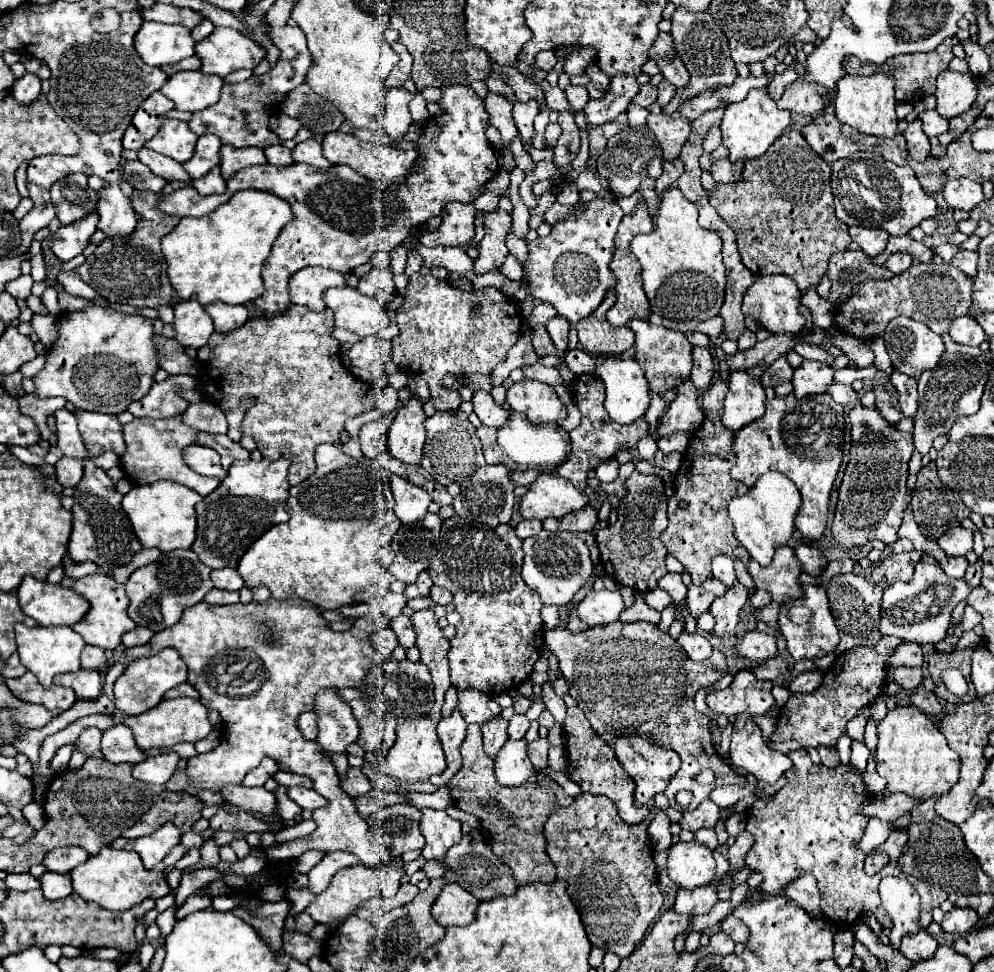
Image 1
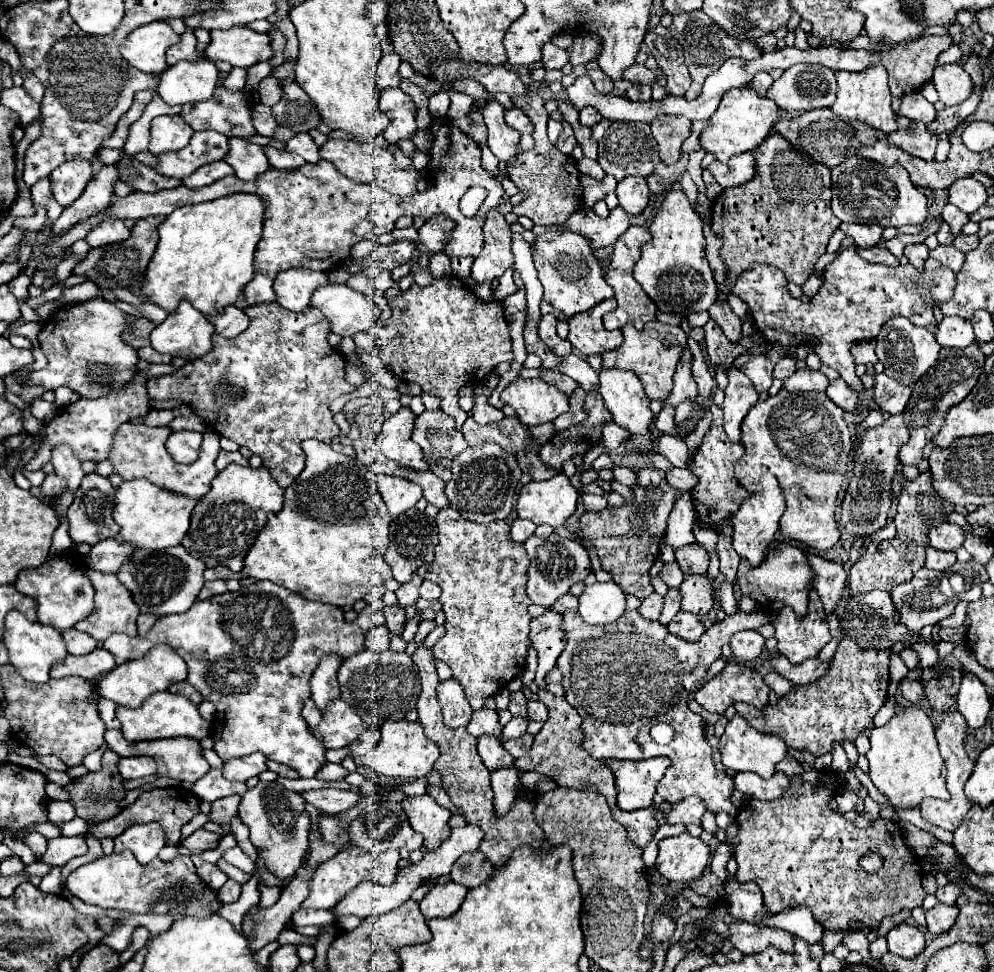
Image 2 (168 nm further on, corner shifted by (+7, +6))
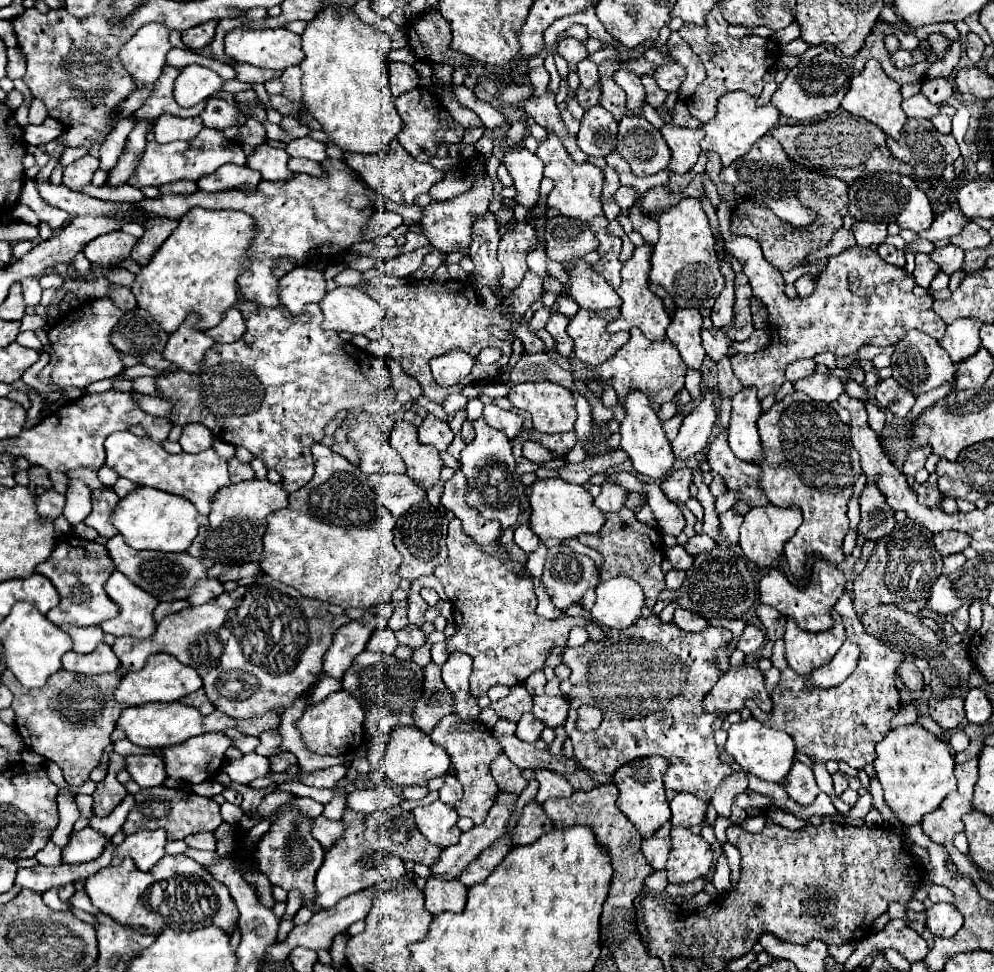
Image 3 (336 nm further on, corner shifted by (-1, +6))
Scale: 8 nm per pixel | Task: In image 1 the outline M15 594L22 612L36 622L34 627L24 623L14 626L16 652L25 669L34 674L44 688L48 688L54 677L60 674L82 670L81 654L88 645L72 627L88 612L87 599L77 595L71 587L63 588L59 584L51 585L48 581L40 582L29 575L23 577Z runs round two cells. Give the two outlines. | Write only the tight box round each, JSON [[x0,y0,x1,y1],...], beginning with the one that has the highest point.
[[15,575,89,627],[14,623,88,688]]

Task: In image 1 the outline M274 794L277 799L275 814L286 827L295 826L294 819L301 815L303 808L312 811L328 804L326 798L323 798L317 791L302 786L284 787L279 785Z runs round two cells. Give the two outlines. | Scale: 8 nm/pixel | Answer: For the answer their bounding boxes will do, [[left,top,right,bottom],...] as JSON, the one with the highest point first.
[[274,785,301,827],[286,787,328,810]]

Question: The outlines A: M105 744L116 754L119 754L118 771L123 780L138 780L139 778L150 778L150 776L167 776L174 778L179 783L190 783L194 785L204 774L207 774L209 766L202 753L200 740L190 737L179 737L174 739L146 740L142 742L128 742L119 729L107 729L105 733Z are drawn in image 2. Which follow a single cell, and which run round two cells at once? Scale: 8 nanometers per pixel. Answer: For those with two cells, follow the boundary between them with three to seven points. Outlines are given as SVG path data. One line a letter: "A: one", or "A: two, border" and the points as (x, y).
A: two, border (119, 757), (149, 756), (156, 763), (157, 773)

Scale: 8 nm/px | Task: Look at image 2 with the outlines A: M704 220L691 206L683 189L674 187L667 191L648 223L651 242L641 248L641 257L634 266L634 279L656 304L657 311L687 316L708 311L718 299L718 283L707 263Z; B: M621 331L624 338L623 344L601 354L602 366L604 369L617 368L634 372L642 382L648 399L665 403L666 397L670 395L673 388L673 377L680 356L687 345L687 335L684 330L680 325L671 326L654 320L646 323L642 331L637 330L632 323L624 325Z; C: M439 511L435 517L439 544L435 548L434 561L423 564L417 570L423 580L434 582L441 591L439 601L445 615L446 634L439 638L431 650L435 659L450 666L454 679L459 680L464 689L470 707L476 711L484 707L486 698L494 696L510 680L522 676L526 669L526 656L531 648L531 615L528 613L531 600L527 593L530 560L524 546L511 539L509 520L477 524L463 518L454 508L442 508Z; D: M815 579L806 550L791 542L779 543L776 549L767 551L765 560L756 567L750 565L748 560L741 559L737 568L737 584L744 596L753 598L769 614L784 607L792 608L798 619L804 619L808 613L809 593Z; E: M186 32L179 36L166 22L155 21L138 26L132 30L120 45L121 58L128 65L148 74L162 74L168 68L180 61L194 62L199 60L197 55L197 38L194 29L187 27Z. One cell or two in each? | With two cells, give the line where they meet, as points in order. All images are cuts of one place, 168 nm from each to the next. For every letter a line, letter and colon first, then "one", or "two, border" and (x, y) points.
A: one
B: one
C: one
D: one
E: two, border (180, 36), (164, 53), (165, 62), (168, 65)

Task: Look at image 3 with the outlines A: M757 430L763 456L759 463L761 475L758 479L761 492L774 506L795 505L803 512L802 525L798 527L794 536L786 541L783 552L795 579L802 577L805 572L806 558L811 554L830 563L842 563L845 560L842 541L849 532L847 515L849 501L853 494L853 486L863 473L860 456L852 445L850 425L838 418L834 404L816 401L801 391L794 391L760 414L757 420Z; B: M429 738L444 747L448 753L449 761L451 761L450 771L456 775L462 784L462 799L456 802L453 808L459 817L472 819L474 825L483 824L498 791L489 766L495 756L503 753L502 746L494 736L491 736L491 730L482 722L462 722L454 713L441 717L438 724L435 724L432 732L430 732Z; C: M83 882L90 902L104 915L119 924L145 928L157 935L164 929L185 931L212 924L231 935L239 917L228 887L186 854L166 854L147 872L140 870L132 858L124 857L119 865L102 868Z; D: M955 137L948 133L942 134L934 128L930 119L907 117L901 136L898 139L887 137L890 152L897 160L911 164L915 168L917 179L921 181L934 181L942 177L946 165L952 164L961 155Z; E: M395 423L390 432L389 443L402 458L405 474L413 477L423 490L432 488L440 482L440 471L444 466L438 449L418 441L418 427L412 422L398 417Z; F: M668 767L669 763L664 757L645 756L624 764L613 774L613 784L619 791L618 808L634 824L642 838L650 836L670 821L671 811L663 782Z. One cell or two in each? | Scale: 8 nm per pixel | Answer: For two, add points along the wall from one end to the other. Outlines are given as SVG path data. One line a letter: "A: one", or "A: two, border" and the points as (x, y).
A: one
B: one
C: one
D: one
E: one
F: one

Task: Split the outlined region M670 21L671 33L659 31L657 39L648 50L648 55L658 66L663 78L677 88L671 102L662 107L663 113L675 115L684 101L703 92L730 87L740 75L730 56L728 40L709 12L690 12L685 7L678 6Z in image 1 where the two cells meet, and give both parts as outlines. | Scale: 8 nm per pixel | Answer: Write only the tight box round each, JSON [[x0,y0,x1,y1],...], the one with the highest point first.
[[662,6,740,115],[648,32,690,88]]

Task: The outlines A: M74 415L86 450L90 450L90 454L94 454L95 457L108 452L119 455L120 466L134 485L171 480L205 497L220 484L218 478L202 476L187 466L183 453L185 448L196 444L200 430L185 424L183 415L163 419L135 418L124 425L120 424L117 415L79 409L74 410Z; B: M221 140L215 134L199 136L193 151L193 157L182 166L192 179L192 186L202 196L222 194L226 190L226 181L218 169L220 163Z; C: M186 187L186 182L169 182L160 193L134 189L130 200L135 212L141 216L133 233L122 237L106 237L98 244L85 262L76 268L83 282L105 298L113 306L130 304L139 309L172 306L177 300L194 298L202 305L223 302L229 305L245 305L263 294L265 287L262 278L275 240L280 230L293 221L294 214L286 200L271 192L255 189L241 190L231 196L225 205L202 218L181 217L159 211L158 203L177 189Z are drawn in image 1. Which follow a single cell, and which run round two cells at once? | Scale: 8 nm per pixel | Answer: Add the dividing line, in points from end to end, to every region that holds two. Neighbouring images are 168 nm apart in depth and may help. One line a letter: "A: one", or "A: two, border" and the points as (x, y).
A: two, border (122, 425), (121, 431), (125, 447), (121, 456)
B: two, border (216, 168), (214, 167), (202, 176), (192, 179)
C: two, border (180, 219), (160, 241), (161, 251), (167, 265), (166, 274), (177, 297)

